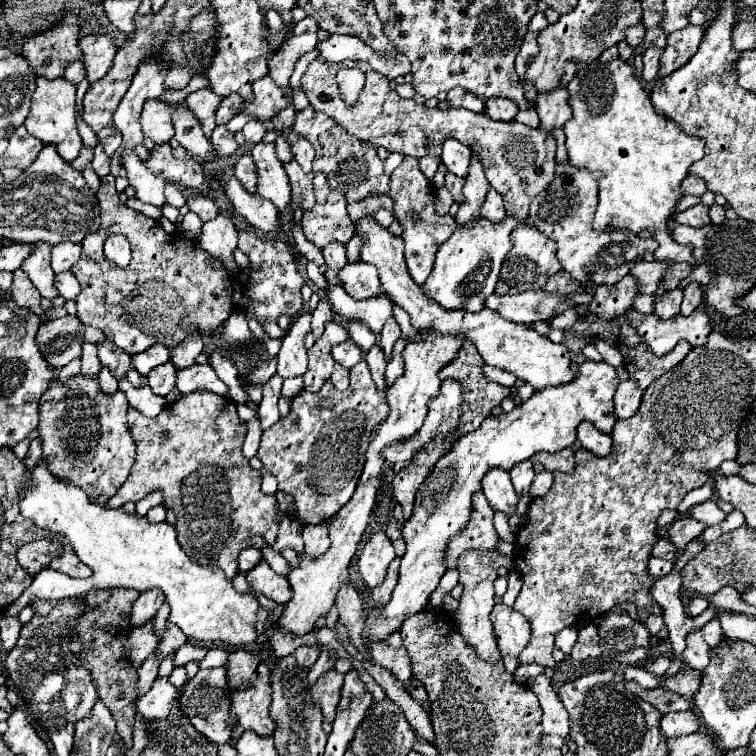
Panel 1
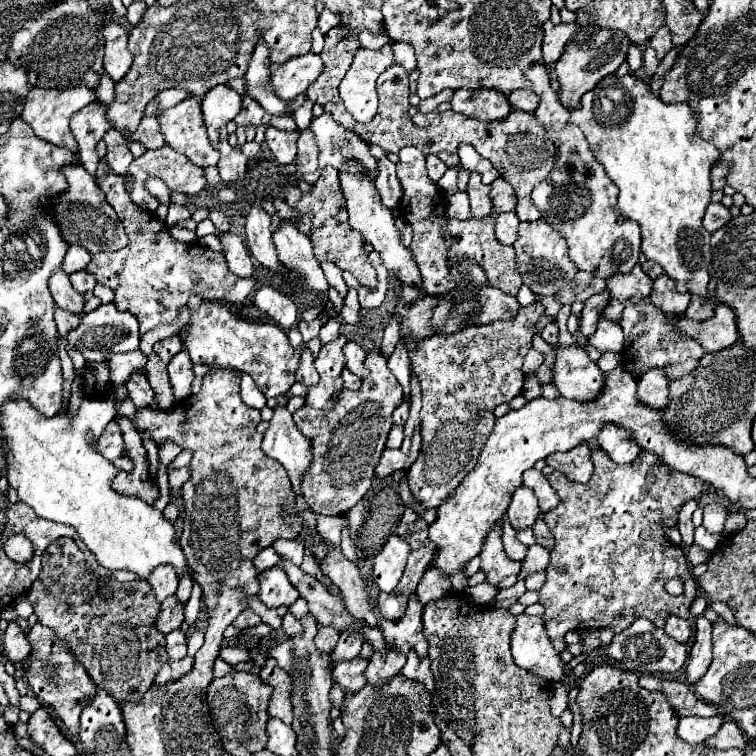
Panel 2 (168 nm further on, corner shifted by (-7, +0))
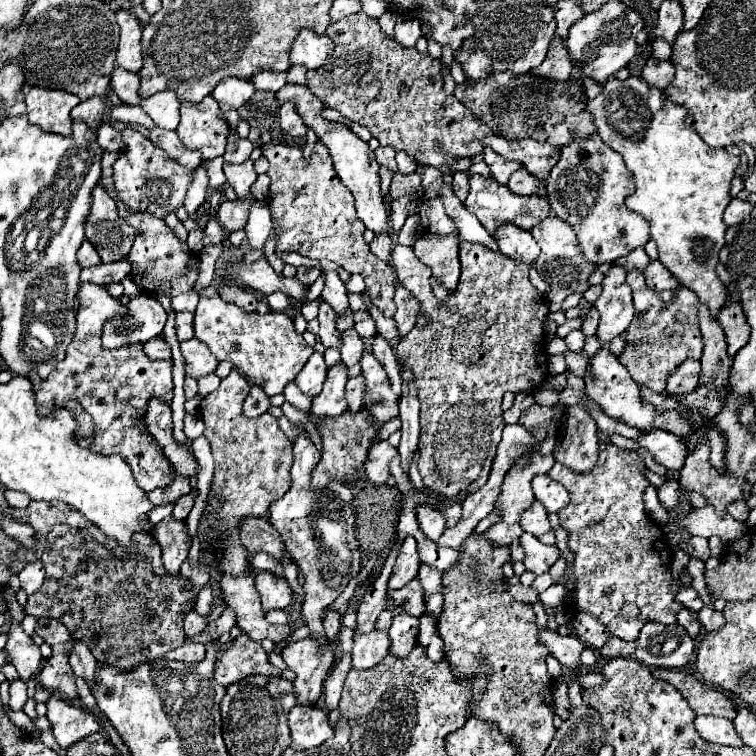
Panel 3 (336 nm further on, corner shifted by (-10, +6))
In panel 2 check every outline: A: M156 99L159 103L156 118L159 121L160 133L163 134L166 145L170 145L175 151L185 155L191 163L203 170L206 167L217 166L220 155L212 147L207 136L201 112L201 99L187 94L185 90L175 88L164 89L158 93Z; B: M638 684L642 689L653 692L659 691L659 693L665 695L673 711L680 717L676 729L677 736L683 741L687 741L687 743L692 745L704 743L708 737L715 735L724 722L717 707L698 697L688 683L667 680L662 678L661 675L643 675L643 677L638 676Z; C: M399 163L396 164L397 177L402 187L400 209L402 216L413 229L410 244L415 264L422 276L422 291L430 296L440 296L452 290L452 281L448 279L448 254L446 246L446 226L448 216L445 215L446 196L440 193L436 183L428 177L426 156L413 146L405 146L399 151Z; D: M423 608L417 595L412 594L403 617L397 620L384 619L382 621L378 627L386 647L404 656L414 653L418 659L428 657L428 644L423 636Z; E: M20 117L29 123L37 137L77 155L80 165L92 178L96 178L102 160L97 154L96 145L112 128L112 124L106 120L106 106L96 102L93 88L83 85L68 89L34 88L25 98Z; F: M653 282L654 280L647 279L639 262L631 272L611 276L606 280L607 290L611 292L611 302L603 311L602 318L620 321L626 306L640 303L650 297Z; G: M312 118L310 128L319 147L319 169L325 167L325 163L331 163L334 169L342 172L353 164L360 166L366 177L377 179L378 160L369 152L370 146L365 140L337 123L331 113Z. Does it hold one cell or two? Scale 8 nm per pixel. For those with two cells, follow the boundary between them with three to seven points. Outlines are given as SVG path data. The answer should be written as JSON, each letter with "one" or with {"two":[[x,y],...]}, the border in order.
{"A":{"two":[[194,97],[187,97],[172,106],[158,110]]},"B":{"two":[[719,714],[710,716],[684,715],[680,718]]},"C":"one","D":"one","E":{"two":[[95,102],[83,106],[70,118],[69,127],[77,143],[77,154]]},"F":"one","G":"one"}

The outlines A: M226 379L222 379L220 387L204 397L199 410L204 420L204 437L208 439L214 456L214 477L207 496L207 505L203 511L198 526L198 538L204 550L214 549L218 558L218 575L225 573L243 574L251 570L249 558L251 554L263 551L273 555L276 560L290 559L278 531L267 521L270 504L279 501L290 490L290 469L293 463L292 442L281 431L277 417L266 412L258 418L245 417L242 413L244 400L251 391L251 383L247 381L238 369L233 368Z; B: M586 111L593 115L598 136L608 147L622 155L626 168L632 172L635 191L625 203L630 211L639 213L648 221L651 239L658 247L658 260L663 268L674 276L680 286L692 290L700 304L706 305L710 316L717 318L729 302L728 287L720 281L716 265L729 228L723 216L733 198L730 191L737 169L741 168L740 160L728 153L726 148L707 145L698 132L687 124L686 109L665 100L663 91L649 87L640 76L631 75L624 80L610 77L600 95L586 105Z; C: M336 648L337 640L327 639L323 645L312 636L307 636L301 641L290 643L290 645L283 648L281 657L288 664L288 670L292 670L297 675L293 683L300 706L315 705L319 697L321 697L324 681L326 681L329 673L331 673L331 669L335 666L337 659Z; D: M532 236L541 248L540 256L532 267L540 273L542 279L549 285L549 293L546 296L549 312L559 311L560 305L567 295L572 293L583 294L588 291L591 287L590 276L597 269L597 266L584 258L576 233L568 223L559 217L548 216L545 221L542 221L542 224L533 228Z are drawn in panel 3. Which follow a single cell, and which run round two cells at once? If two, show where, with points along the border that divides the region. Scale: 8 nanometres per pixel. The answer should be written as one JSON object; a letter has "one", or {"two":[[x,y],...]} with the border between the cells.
{"A":{"two":[[266,518],[262,516],[248,516],[240,522],[238,528],[239,540],[250,554]]},"B":"one","C":"one","D":"one"}

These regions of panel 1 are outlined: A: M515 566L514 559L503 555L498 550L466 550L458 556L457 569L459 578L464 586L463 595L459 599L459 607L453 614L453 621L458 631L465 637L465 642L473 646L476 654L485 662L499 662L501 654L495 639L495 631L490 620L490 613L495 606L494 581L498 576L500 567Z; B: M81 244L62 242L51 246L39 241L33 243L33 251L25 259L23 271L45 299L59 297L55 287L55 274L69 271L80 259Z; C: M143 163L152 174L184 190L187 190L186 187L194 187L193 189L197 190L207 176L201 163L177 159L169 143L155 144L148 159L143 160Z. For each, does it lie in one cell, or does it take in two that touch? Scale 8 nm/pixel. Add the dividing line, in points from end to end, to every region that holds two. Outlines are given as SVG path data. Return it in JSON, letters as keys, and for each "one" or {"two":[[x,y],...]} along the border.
{"A":"one","B":{"two":[[51,246],[50,266],[54,274]]},"C":"one"}

